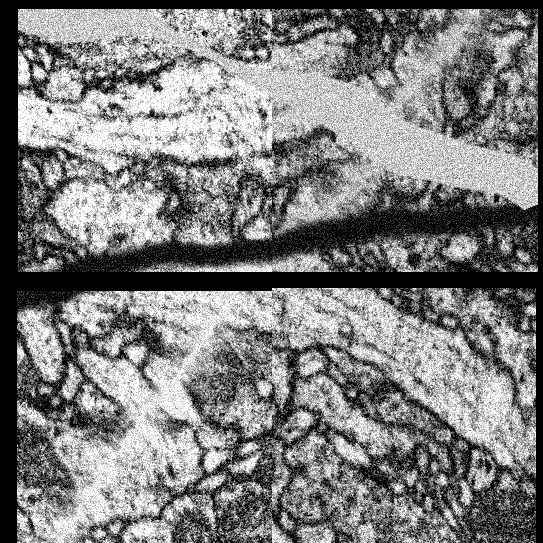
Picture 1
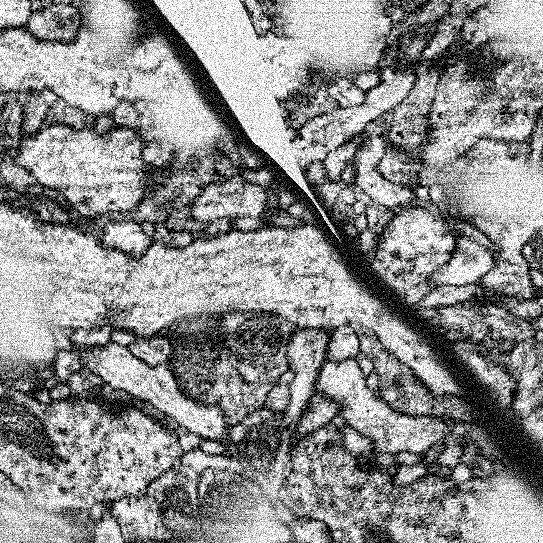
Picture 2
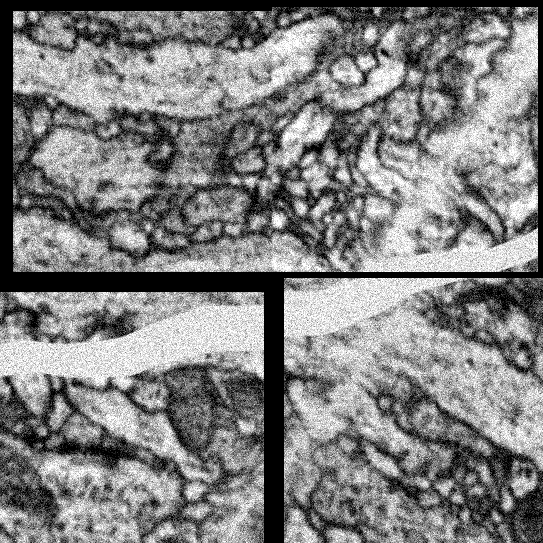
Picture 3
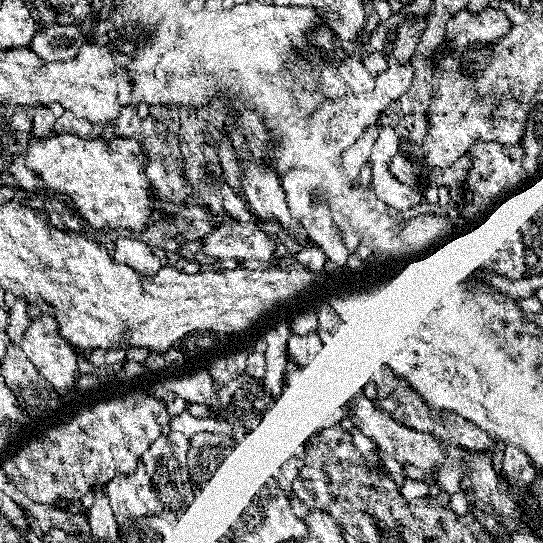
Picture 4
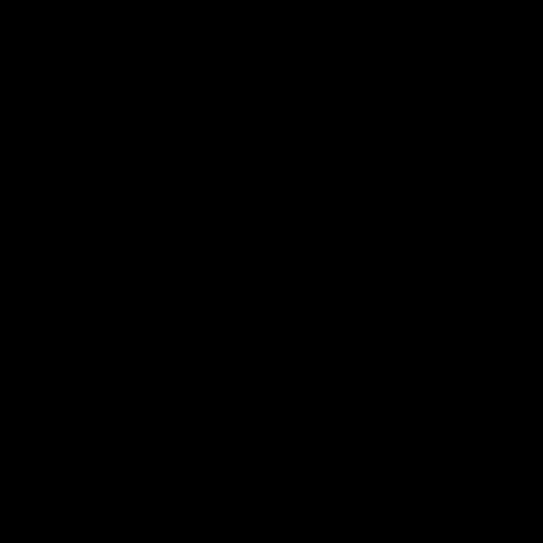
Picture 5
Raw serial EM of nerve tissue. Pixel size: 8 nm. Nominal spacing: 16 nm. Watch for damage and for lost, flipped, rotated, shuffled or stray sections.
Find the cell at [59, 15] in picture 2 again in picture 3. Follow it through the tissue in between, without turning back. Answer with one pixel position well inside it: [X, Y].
[55, 29]

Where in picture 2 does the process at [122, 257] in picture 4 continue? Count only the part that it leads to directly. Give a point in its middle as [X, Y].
[126, 236]

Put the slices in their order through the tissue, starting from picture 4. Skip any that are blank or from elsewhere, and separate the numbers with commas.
4, 2, 3, 1

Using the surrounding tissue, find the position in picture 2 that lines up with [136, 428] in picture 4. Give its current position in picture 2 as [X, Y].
[147, 457]

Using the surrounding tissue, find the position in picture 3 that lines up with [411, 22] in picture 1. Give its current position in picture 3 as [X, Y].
[395, 11]

